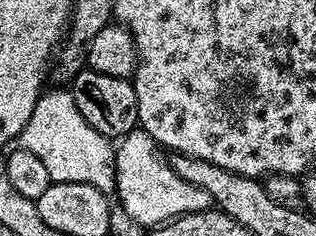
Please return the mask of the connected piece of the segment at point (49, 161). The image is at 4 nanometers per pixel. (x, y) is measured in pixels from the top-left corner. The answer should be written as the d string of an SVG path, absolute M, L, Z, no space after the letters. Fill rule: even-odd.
M70 89L51 90L40 94L35 102L33 116L19 133L17 142L22 149L33 152L33 156L45 164L52 182L76 182L95 186L102 194L115 194L115 146L112 139L93 128L77 112L77 100L73 100Z

